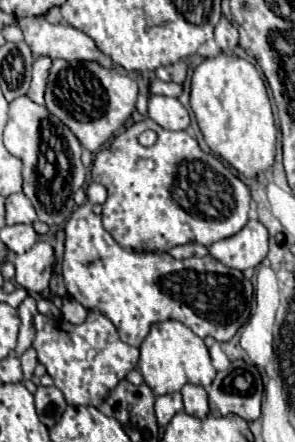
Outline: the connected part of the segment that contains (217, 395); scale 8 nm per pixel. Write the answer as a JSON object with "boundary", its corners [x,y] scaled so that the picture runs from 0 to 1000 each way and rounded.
{"boundary":[[[790,819],[769,837],[736,842],[708,878],[708,923],[722,941],[803,937],[858,955],[885,937],[892,860],[858,824]]]}

